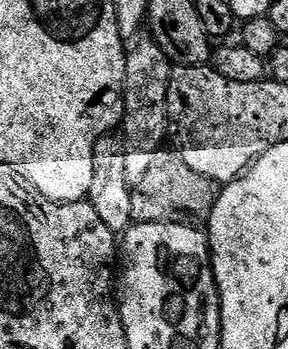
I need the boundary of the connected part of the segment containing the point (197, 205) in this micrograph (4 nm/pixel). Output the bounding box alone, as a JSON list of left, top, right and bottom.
[132,150,218,224]

